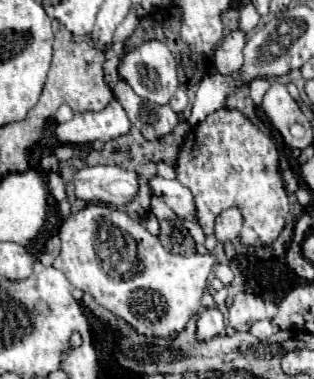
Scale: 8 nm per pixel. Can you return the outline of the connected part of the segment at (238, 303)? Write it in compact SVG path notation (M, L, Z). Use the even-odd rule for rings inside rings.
M238 292L228 308L228 324L236 330L248 330L254 322L274 318L276 304L254 292Z

